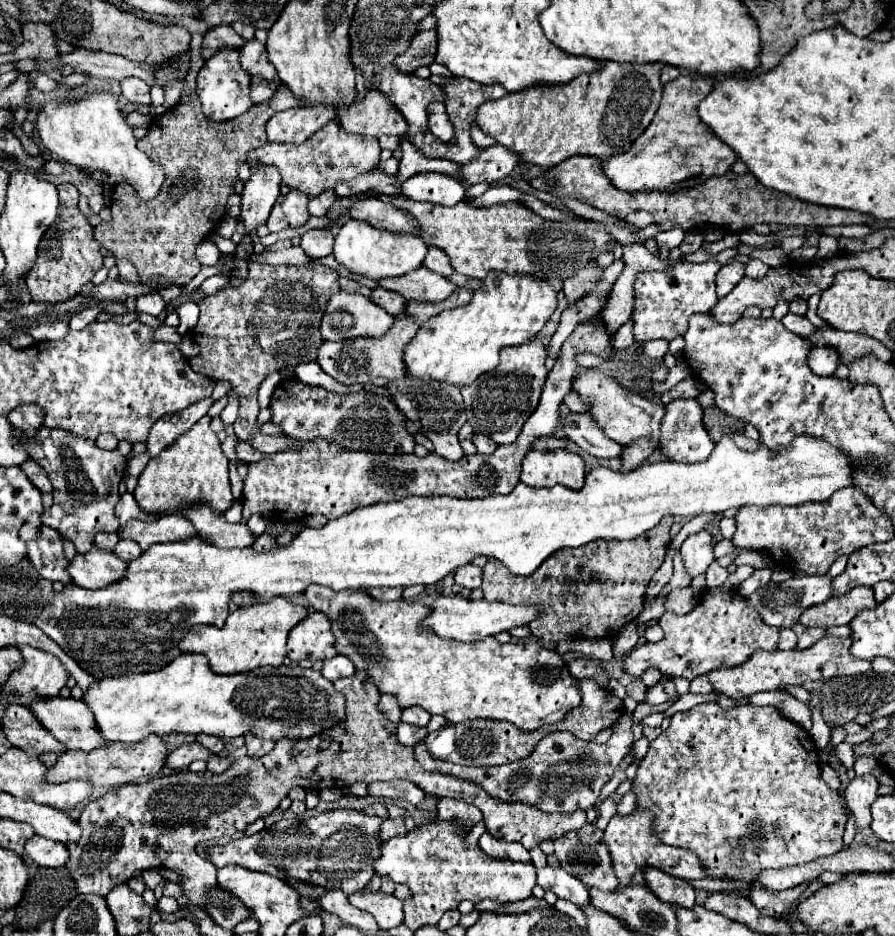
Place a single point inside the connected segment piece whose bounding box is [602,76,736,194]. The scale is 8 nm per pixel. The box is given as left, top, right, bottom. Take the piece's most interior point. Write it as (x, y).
(676, 151)

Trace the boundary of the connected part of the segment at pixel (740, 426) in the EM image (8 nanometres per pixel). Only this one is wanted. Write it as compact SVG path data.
M710 406L704 410L704 426L714 442L718 442L726 434L738 434L744 432L744 422L728 416L718 406Z

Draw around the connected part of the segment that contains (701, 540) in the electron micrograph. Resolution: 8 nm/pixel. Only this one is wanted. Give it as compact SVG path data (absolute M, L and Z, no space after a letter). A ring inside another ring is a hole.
M702 530L696 534L690 534L682 548L680 548L684 566L688 570L688 574L694 578L696 574L702 574L708 570L708 566L714 562L714 554L712 554L712 536Z

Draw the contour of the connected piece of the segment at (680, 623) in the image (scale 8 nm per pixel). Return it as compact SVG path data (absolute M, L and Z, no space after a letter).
M712 590L702 594L698 604L688 614L666 612L660 622L664 638L656 644L636 646L624 662L624 670L632 676L642 676L648 668L658 668L668 676L682 676L694 680L718 666L738 666L756 650L776 650L780 630L766 626L758 610L748 606L738 590Z

